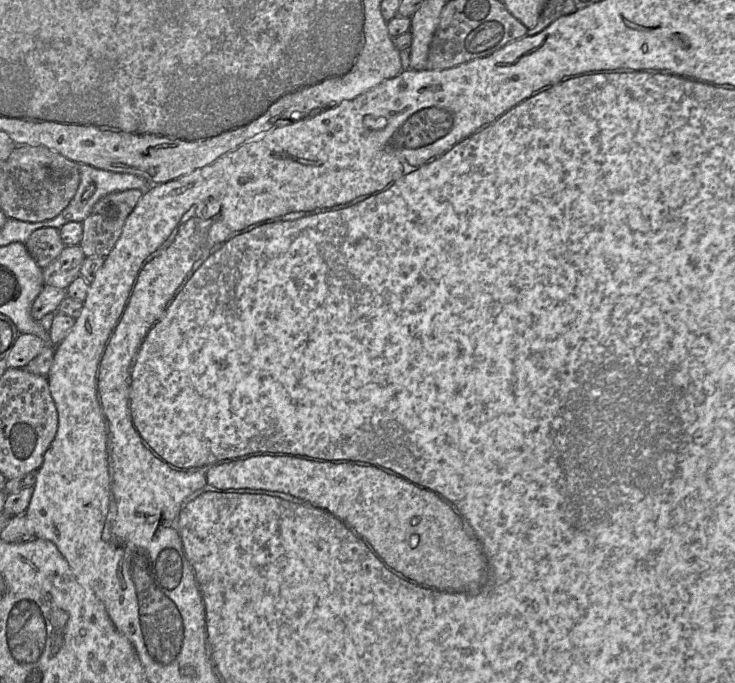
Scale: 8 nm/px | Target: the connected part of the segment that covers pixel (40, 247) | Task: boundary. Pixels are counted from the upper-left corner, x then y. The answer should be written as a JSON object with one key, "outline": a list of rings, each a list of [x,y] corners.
{"outline":[[[53,227],[35,230],[28,237],[24,245],[41,269],[44,269],[58,258],[65,247],[59,235],[59,229]]]}

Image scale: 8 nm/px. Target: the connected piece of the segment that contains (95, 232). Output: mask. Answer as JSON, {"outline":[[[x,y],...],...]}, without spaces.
{"outline":[[[129,189],[110,193],[98,200],[92,208],[90,215],[82,222],[82,239],[79,247],[85,257],[106,257],[118,241],[125,221],[142,197],[143,191]]]}

